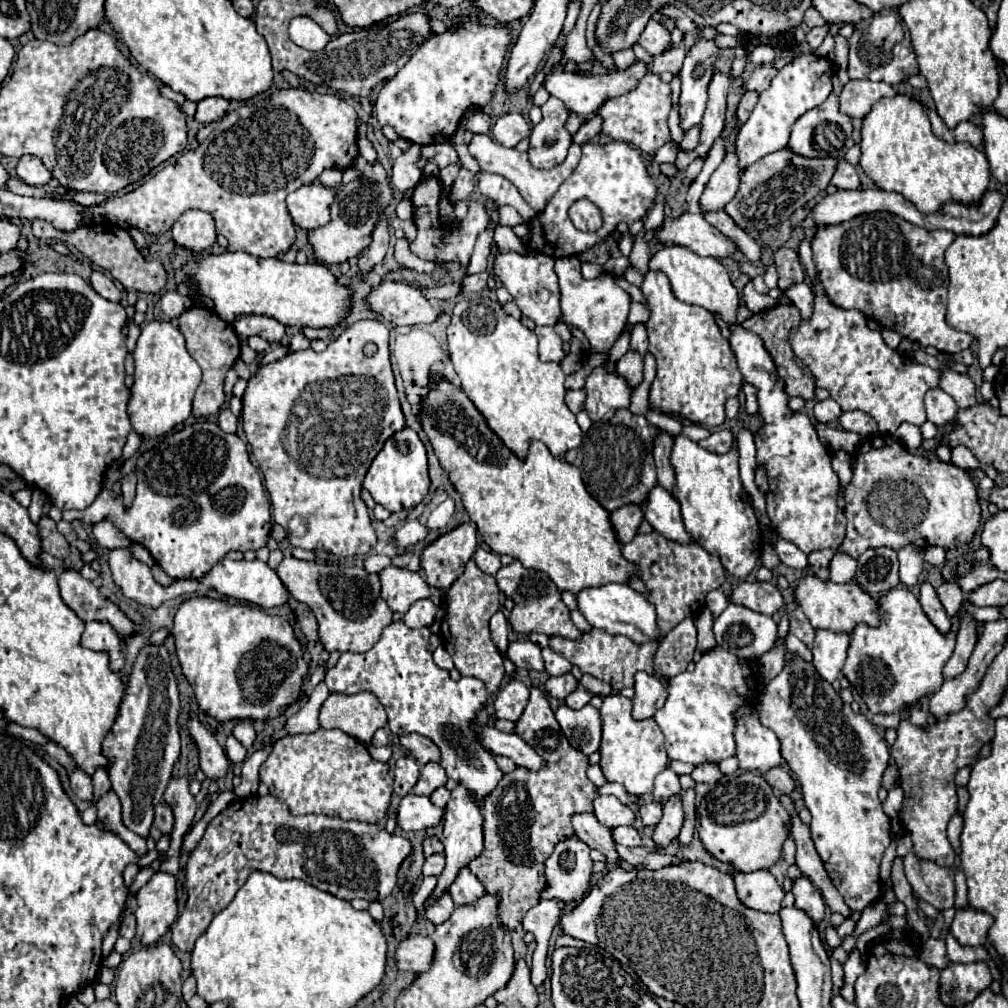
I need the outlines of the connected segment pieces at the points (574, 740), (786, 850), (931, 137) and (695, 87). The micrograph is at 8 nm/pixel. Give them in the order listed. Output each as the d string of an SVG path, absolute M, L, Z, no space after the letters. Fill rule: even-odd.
M560 705L554 715L562 727L562 733L574 749L586 755L598 751L602 735L602 721L598 709L594 709L592 705L584 705L582 709L574 711L566 705Z
M791 823L788 824L787 829L788 836L783 844L782 859L785 860L788 865L792 865L795 864L796 845L791 834Z
M912 93L882 97L862 119L860 167L884 191L896 191L922 213L934 213L946 201L976 203L990 181L986 155L968 143L946 143L932 133L922 101Z
M714 39L696 41L680 69L682 93L680 93L680 123L688 131L694 125L700 125L706 101L708 101L708 81L716 69L720 47Z

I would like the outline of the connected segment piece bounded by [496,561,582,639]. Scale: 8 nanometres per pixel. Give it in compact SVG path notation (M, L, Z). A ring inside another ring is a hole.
M514 561L508 567L502 567L500 573L496 573L496 583L500 587L500 591L514 601L514 609L510 613L510 625L516 633L522 635L530 635L530 633L544 633L548 637L552 635L560 635L566 639L580 639L582 631L578 631L570 619L570 611L568 607L562 603L560 599L560 589L554 589L552 579L542 573L542 571L534 571L534 569L524 569L520 561Z

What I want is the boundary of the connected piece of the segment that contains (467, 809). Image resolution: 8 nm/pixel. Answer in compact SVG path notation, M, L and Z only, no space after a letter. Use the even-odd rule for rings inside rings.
M458 785L452 791L452 797L450 797L450 801L446 805L446 817L444 817L444 857L446 857L446 869L438 877L438 885L432 891L432 895L428 897L426 905L430 905L434 899L438 899L442 893L446 893L450 883L454 881L456 873L464 865L468 865L472 857L480 855L480 851L482 851L482 825L484 825L482 801L472 801L472 797L468 797L468 789L464 789L464 785Z

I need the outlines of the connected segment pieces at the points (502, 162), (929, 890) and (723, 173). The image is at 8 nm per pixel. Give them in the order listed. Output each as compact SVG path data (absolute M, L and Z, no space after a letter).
M474 135L472 137L472 141L470 141L470 145L468 145L468 151L470 151L470 155L478 161L478 165L480 165L480 169L482 171L488 171L488 173L496 173L496 175L502 175L502 177L506 177L506 179L510 179L516 187L518 187L518 191L520 191L520 195L524 197L524 201L536 211L536 213L540 213L544 207L546 207L546 203L548 203L548 199L556 193L556 189L570 177L570 173L576 169L576 165L580 163L580 145L576 145L576 143L572 143L570 145L570 151L568 151L568 157L564 159L564 163L560 163L560 165L556 165L556 167L552 167L552 169L536 169L530 161L528 161L528 153L522 153L522 151L518 151L518 149L508 149L508 147L502 147L500 143L496 143L492 137L488 137L488 135Z
M908 853L904 857L904 873L918 899L934 905L938 911L954 907L954 869L920 861L916 855Z
M730 147L726 151L724 161L710 177L708 185L704 187L704 193L700 197L702 211L720 211L724 205L738 193L740 187L742 169L736 161L736 147Z

